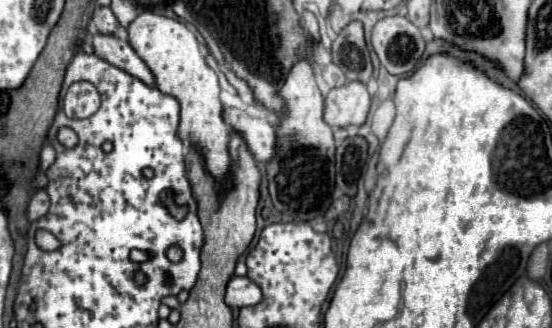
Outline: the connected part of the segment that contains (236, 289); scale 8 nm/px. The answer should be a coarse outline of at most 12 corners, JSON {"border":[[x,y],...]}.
{"border":[[233,275],[225,303],[233,309],[261,303],[263,293],[249,277]]}

